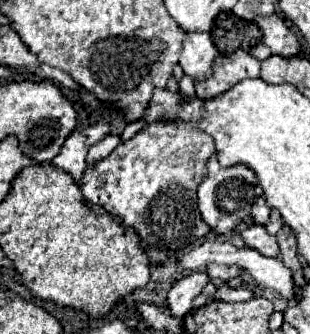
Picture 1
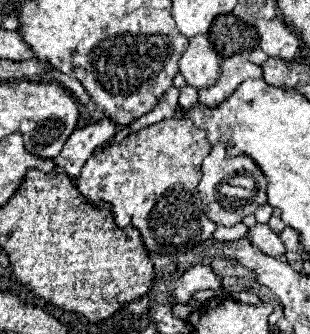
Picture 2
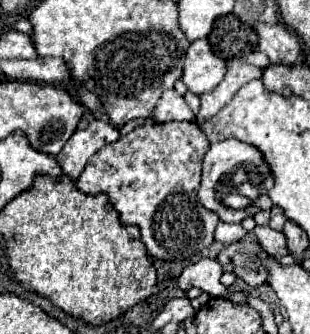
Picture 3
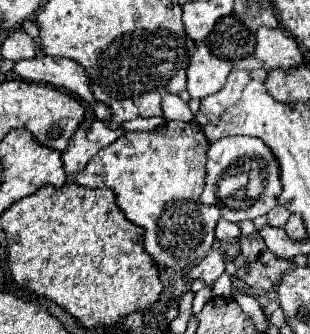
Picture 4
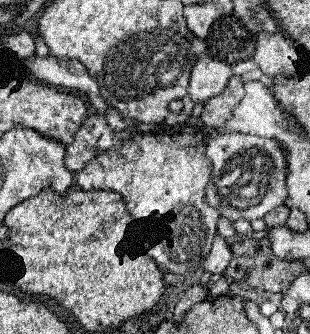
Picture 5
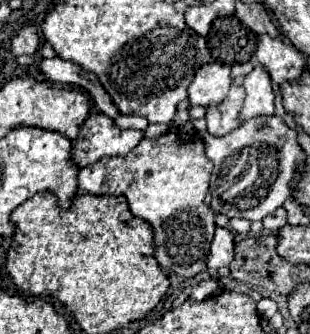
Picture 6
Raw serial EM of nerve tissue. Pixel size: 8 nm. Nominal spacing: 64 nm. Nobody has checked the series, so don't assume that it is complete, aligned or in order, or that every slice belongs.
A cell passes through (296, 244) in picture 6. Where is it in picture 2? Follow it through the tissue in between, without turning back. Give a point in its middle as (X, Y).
(262, 236)

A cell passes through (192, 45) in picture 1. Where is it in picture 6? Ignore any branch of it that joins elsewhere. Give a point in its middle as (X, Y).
(209, 88)

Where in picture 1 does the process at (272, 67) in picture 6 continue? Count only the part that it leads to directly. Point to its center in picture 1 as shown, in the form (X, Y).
(278, 38)

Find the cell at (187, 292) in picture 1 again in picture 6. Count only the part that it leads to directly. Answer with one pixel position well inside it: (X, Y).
(222, 252)

